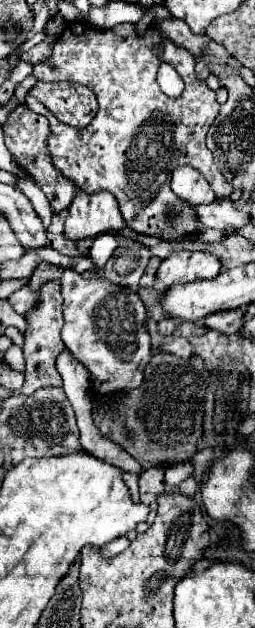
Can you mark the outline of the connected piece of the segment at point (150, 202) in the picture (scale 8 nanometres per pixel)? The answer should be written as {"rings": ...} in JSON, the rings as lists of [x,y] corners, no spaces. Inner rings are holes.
{"rings":[[[119,24],[111,30],[83,26],[83,32],[71,32],[67,28],[53,44],[51,58],[35,64],[33,74],[37,76],[37,80],[43,80],[43,82],[77,82],[95,92],[95,96],[99,100],[99,112],[93,118],[93,122],[83,130],[71,128],[71,126],[55,120],[55,116],[43,104],[35,102],[33,98],[27,100],[27,108],[31,108],[37,114],[43,114],[51,124],[49,154],[53,158],[53,164],[69,180],[73,180],[81,190],[87,190],[87,192],[109,190],[119,202],[123,220],[135,232],[159,236],[163,240],[187,240],[193,232],[201,230],[199,220],[193,214],[193,210],[187,206],[187,202],[179,200],[169,186],[171,172],[177,166],[193,166],[195,170],[199,170],[217,194],[229,196],[233,192],[231,184],[223,178],[223,174],[215,166],[211,150],[205,146],[207,128],[213,124],[213,120],[219,112],[217,96],[207,86],[205,80],[199,80],[195,76],[195,58],[191,56],[191,52],[187,52],[185,48],[179,48],[177,44],[171,44],[171,40],[167,40],[159,32],[155,32],[153,26],[147,26],[143,38],[136,36],[135,24]],[[153,46],[163,46],[163,60],[153,56],[153,52],[151,52]],[[161,62],[171,64],[183,78],[185,92],[179,98],[169,98],[161,92],[161,88],[157,84],[157,70],[159,70]]]}

